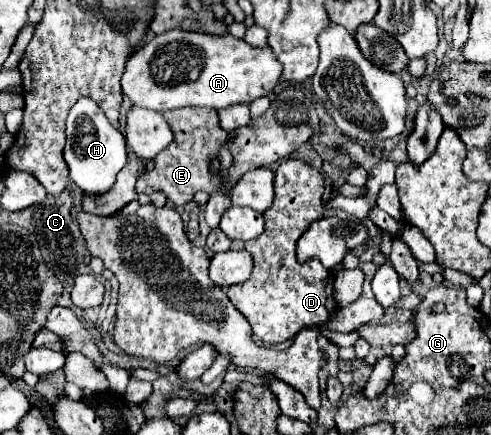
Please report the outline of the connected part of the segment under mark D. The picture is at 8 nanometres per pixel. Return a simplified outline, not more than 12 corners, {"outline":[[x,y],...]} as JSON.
{"outline":[[284,160],[250,280],[230,302],[264,344],[324,326],[334,272],[298,262],[324,176]]}

